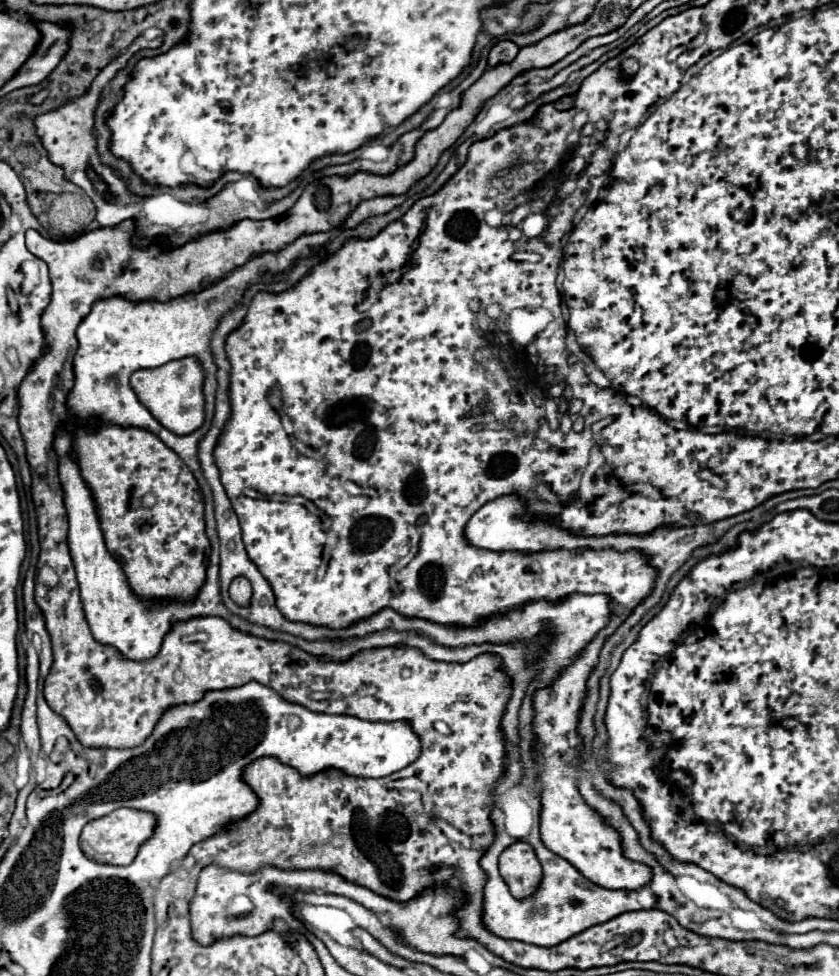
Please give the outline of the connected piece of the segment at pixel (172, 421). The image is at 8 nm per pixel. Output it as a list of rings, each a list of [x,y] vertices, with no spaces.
[[[179,358],[171,360],[159,368],[147,368],[137,370],[133,374],[133,390],[139,394],[139,400],[167,430],[175,434],[191,434],[191,430],[197,430],[203,424],[205,412],[203,412],[203,372],[195,358]]]

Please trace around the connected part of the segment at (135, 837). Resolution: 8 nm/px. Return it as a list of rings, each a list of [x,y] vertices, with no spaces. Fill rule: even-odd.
[[[117,808],[111,814],[107,814],[105,818],[91,820],[83,828],[80,835],[80,847],[84,855],[90,860],[103,864],[117,866],[131,864],[135,860],[135,854],[139,852],[141,844],[145,844],[153,836],[153,832],[157,828],[157,818],[155,816],[145,816],[145,814],[153,814],[153,812],[131,810],[131,808]],[[131,812],[135,812],[139,816],[131,816]]]

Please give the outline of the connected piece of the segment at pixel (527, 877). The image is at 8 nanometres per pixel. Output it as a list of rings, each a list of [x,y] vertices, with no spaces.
[[[523,840],[511,844],[499,856],[499,872],[515,898],[529,896],[541,878],[541,866],[531,846]]]

